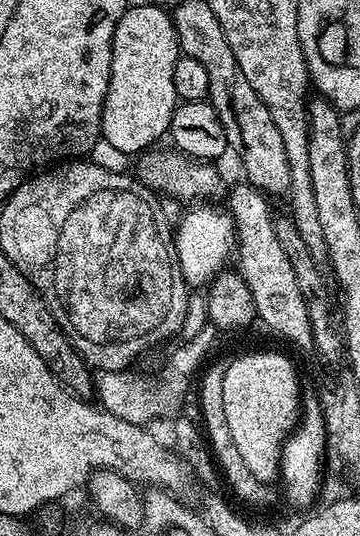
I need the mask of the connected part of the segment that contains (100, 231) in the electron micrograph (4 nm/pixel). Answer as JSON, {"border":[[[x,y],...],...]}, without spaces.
{"border":[[[108,190],[106,194],[100,194],[92,200],[92,196],[84,202],[88,206],[80,208],[68,222],[66,222],[66,228],[64,228],[64,234],[60,238],[60,258],[58,258],[58,290],[62,294],[62,298],[66,300],[68,308],[70,308],[70,314],[72,314],[72,320],[76,324],[76,328],[88,336],[90,340],[94,342],[100,342],[102,348],[90,348],[90,352],[96,352],[98,356],[92,356],[90,364],[95,367],[97,371],[104,370],[103,372],[124,372],[129,369],[128,366],[135,358],[143,356],[147,350],[155,348],[159,342],[164,342],[167,338],[172,338],[180,329],[184,326],[184,321],[188,318],[188,293],[190,293],[190,287],[187,282],[184,281],[182,276],[182,268],[180,262],[170,262],[170,256],[166,256],[164,252],[164,246],[160,244],[158,236],[162,232],[162,228],[154,228],[152,224],[152,218],[150,218],[150,210],[154,208],[146,208],[140,200],[132,198],[132,196],[126,196],[126,194],[120,194],[120,190]]]}

